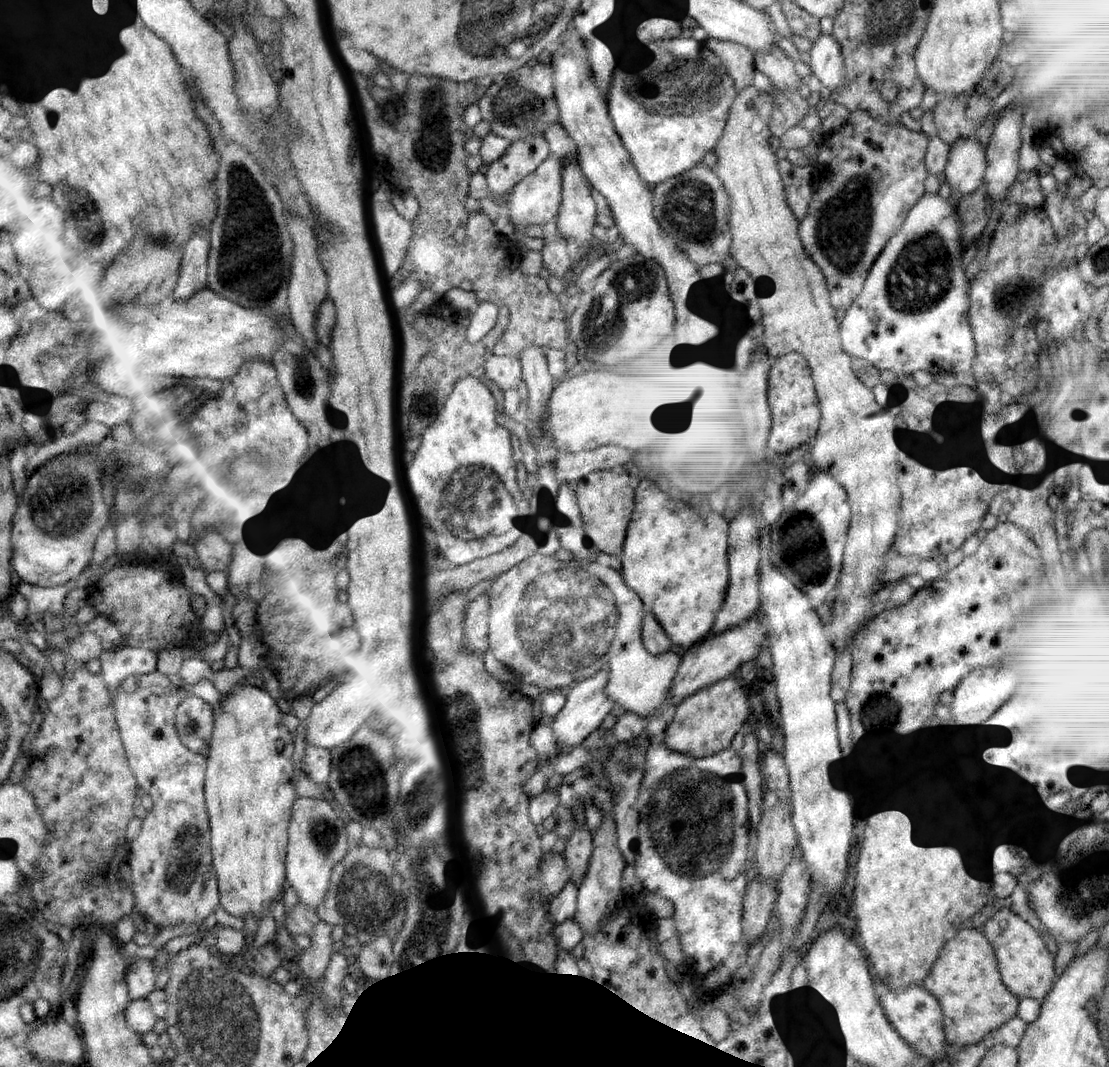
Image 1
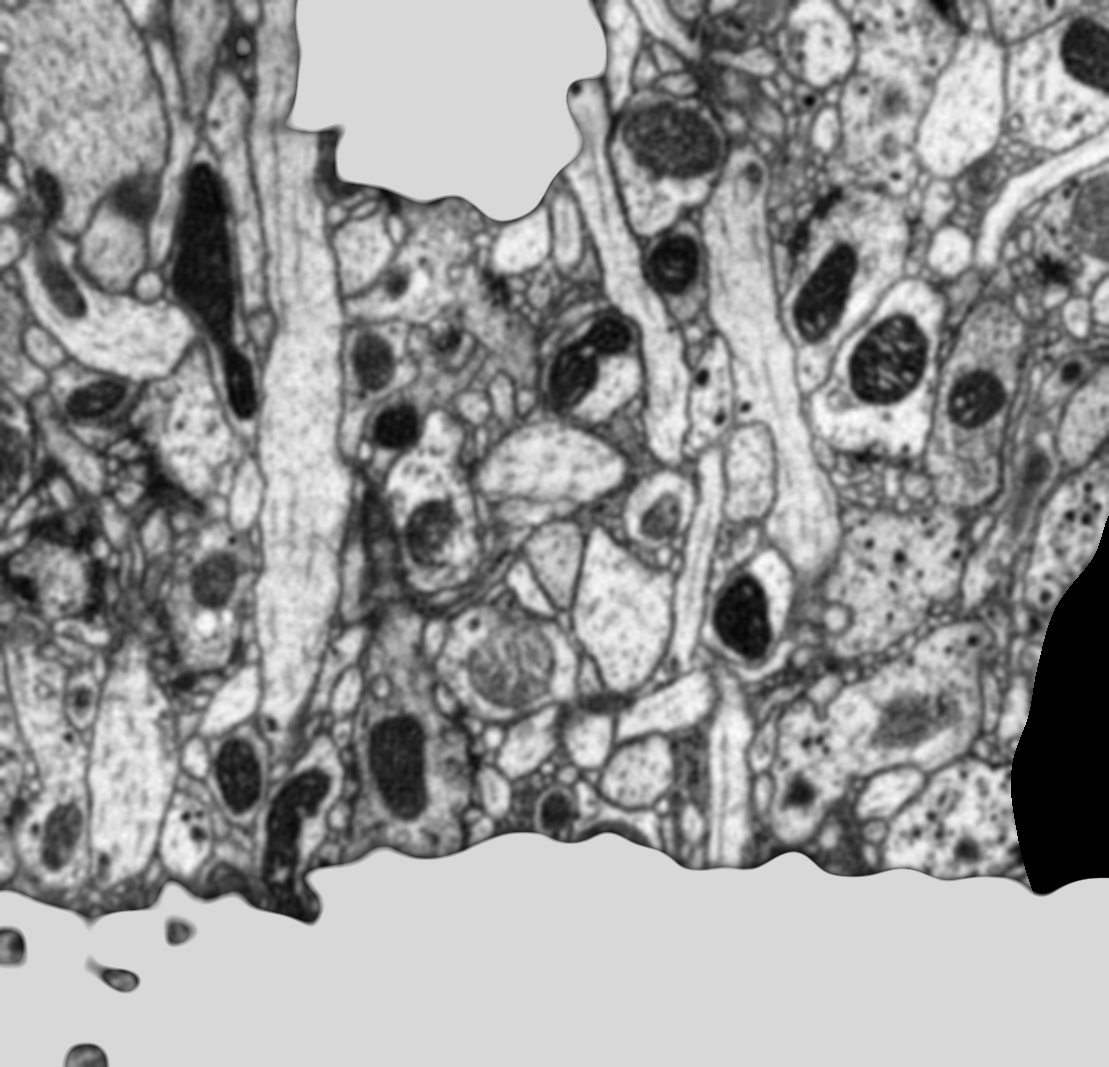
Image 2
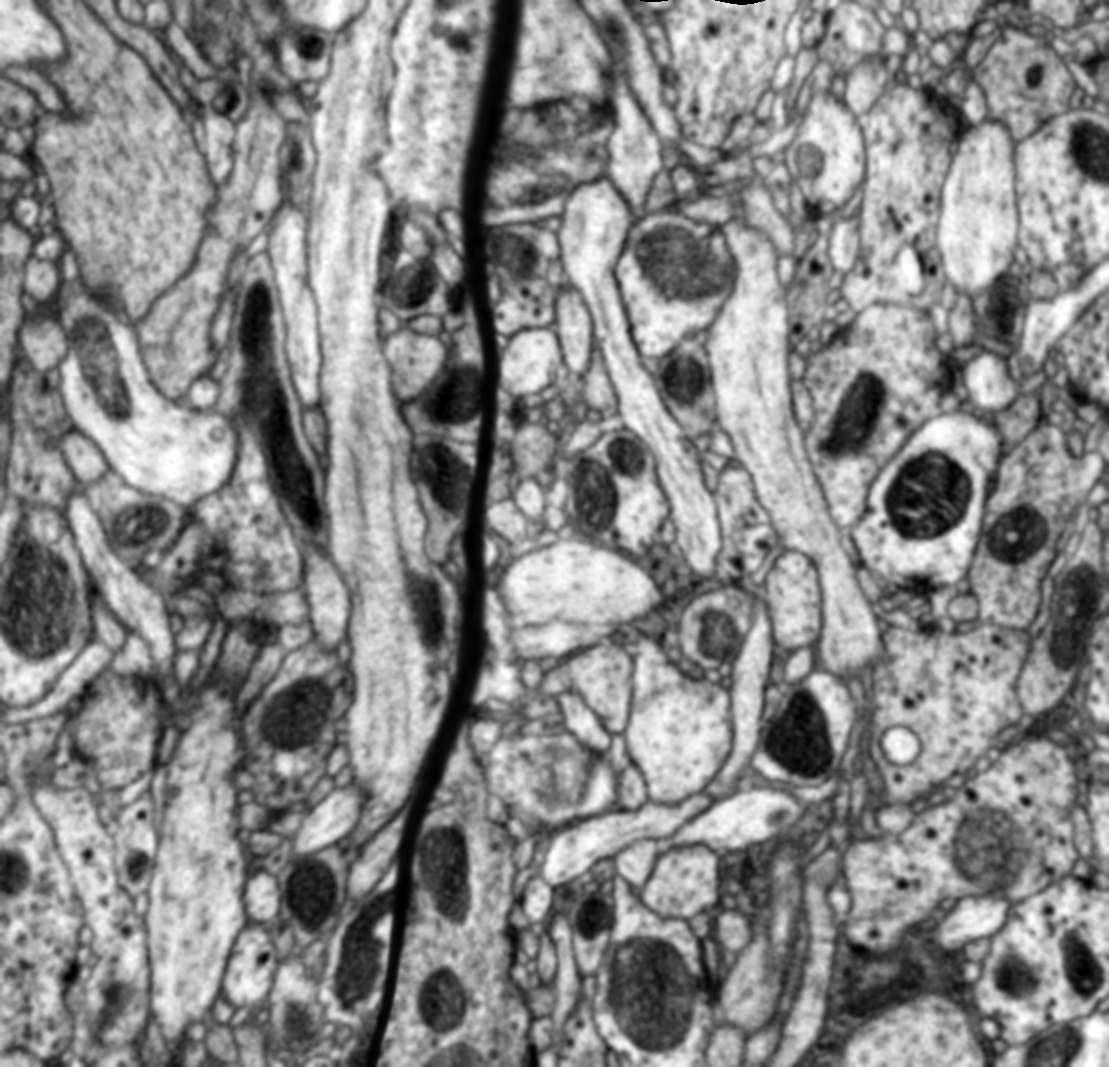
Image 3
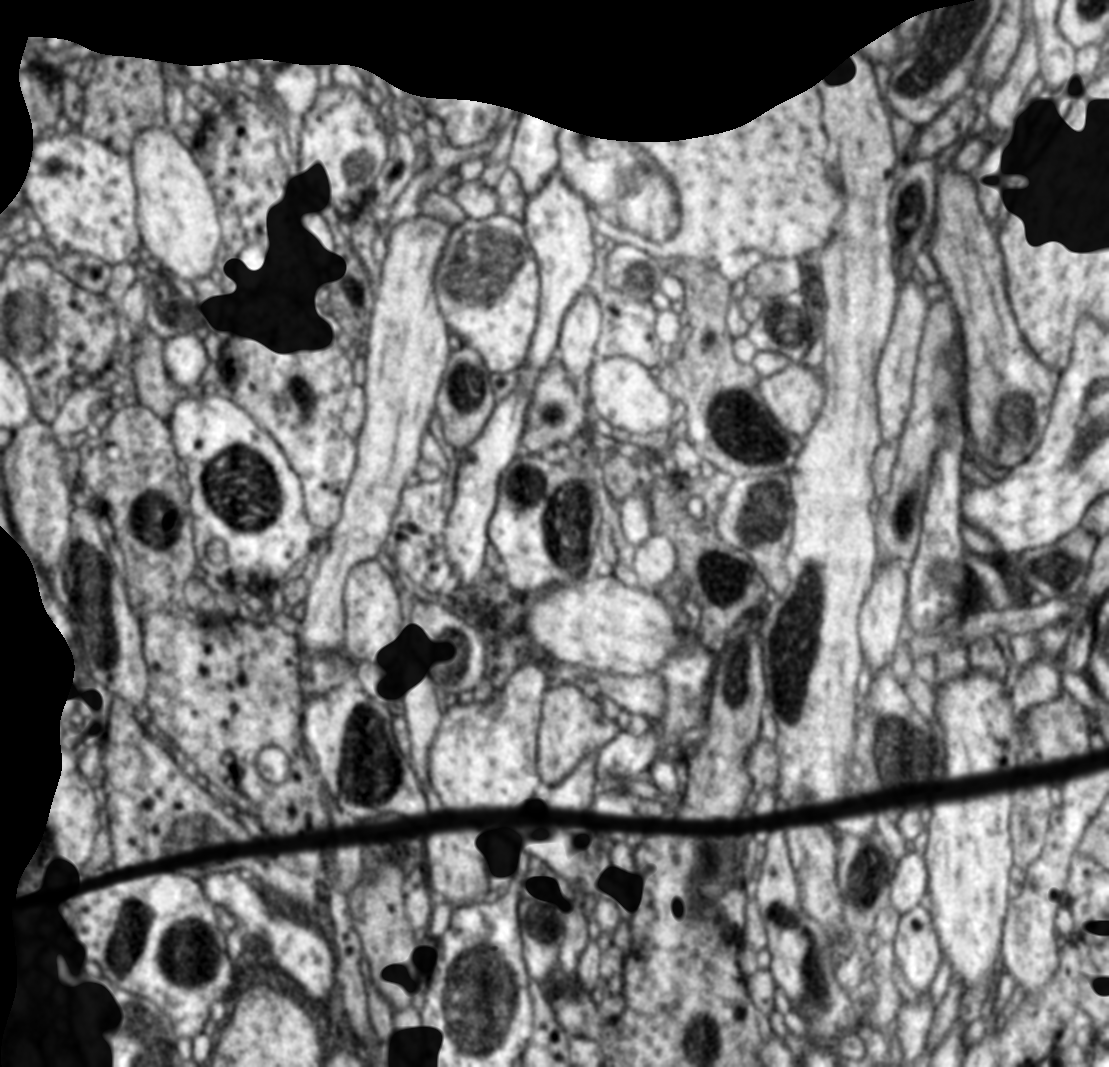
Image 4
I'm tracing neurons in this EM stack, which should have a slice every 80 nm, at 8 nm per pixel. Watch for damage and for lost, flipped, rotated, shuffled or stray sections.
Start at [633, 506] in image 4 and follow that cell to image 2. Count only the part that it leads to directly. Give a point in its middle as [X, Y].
[501, 388]

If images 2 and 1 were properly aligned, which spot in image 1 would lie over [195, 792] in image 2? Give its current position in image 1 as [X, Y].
[317, 794]

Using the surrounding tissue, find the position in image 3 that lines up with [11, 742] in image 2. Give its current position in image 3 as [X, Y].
[64, 915]

